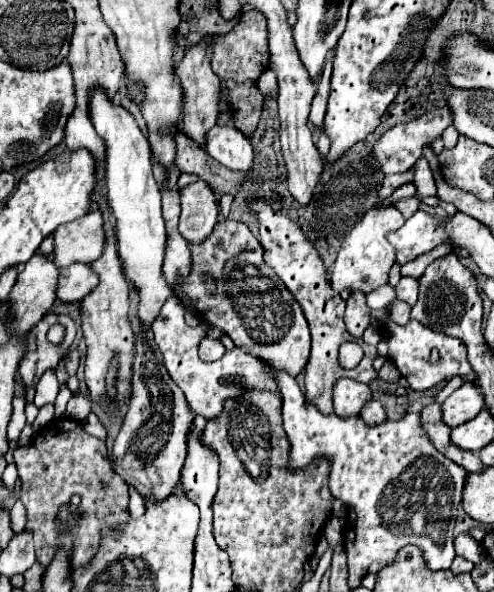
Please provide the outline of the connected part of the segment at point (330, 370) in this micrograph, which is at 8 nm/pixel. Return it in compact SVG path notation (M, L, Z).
M257 195L247 197L247 207L249 211L257 217L259 221L259 241L265 249L265 263L273 267L277 277L291 289L291 293L297 297L299 305L303 307L303 313L309 321L311 327L311 355L305 367L305 395L307 401L319 407L321 413L333 413L333 399L331 399L331 389L339 377L365 377L363 383L369 383L371 379L377 377L377 371L373 369L373 359L377 357L377 351L373 345L367 345L363 339L357 339L357 343L363 347L365 355L361 363L355 369L343 369L339 365L339 347L343 341L353 341L353 337L347 333L345 323L343 323L343 313L345 313L345 301L333 293L329 281L327 281L327 271L323 269L323 261L315 247L309 243L305 233L297 223L287 219L285 215L277 213L271 209L271 205Z

